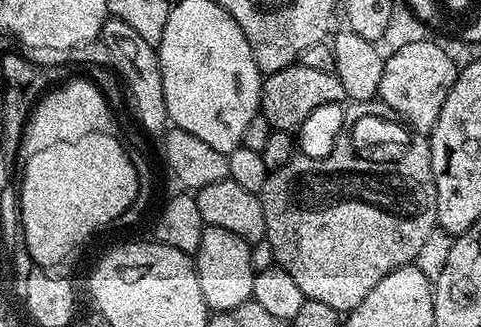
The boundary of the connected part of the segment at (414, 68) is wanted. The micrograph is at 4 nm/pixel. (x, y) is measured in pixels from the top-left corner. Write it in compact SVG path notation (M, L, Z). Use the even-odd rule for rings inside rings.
M408 41L384 58L379 100L405 126L416 129L412 131L420 135L431 134L434 123L438 123L438 115L442 115L442 103L446 103L446 95L450 95L450 87L454 87L457 72L458 65L438 42Z

